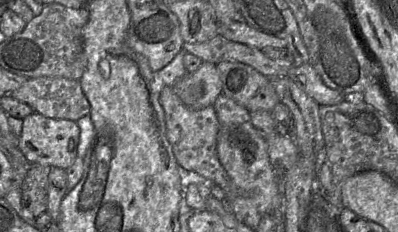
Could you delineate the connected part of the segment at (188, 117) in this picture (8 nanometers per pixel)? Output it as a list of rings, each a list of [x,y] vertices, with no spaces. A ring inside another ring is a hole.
[[[164,86],[161,89],[159,101],[165,113],[167,138],[178,165],[187,173],[196,173],[206,180],[214,182],[225,192],[227,201],[239,196],[241,190],[230,180],[217,154],[219,123],[214,106],[192,110],[182,103],[171,86]]]

